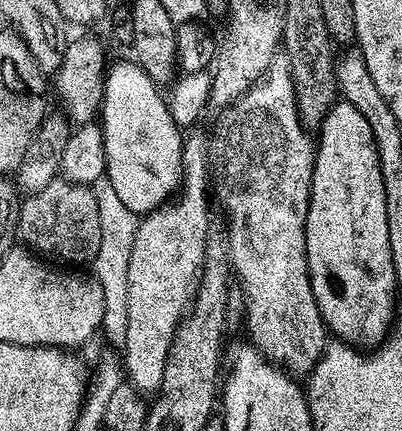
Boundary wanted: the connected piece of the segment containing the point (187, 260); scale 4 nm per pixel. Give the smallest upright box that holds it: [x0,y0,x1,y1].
[124,132,209,394]

